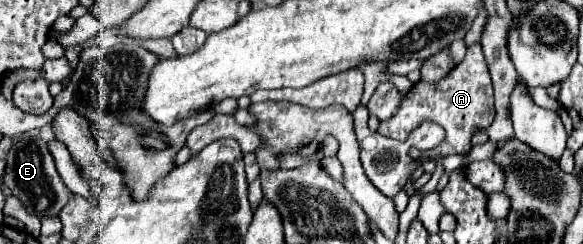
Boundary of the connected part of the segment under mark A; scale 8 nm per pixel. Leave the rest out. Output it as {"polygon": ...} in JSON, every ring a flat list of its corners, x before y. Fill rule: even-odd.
{"polygon":[[480,44,468,46,466,58,452,68,450,74,446,74,442,80,428,84,428,82,416,82,412,90,406,94,406,98,400,102,398,112,380,124,378,132,386,138,394,138,404,142,410,134,410,126,420,126,422,118,434,120,446,130,446,140,436,146,434,150,428,150,428,156,444,156,444,154,468,154,472,144,470,138,478,128,488,128,494,120,494,94,492,94,492,82,488,74,488,66,482,54]]}

